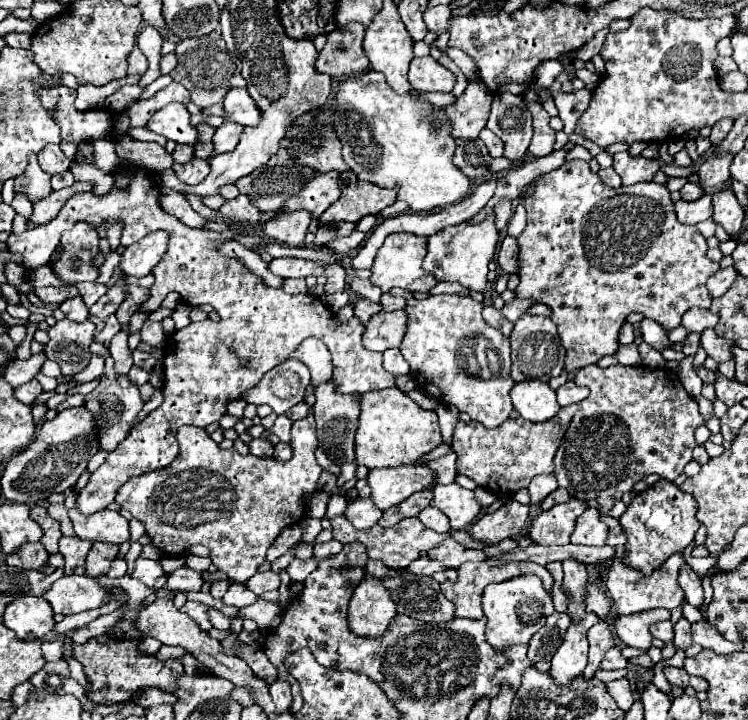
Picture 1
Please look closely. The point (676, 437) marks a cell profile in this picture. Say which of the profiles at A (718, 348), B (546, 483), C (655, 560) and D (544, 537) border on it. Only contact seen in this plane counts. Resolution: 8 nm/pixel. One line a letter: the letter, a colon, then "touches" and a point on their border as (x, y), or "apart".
A: apart
B: touches (556, 479)
C: touches (666, 479)
D: touches (579, 499)

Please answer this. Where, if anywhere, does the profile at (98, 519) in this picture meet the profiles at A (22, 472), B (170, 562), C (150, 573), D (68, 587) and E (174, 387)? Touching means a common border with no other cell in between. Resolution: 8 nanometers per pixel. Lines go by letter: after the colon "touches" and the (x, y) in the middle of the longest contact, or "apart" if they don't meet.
A: apart
B: apart
C: apart
D: apart
E: touches (88, 514)

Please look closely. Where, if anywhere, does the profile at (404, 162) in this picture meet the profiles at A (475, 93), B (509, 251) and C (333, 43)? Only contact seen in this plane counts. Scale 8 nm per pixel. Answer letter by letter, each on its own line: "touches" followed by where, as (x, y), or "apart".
A: touches (450, 121)
B: apart
C: touches (354, 73)

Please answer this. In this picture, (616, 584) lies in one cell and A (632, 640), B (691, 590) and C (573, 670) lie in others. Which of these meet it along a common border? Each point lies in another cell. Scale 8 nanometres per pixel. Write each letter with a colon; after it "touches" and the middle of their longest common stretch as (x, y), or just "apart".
A: touches (644, 611)
B: touches (678, 583)
C: apart

